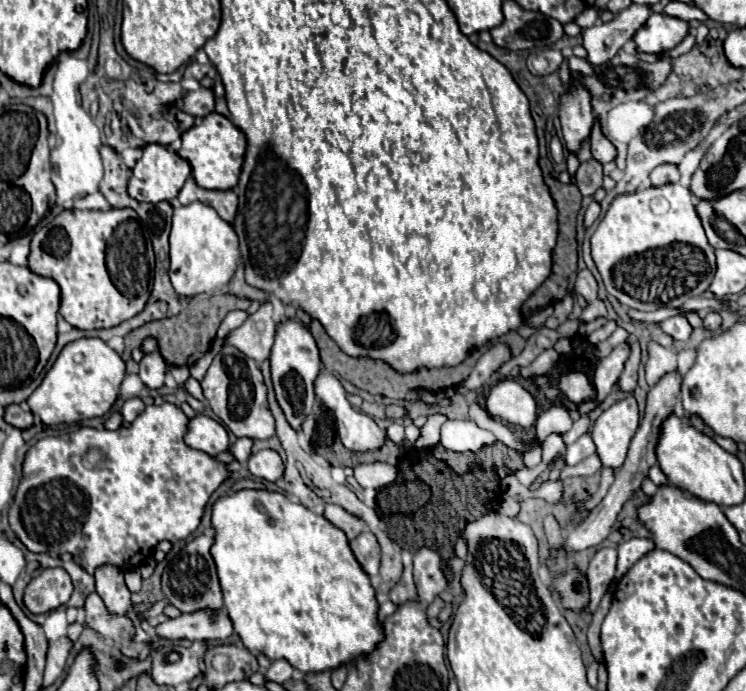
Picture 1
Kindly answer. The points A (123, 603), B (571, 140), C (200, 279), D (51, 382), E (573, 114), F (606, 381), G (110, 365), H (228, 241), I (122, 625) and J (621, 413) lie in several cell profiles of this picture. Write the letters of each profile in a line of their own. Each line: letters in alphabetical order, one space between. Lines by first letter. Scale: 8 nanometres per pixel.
A
B E
C H
D G
F
I
J

